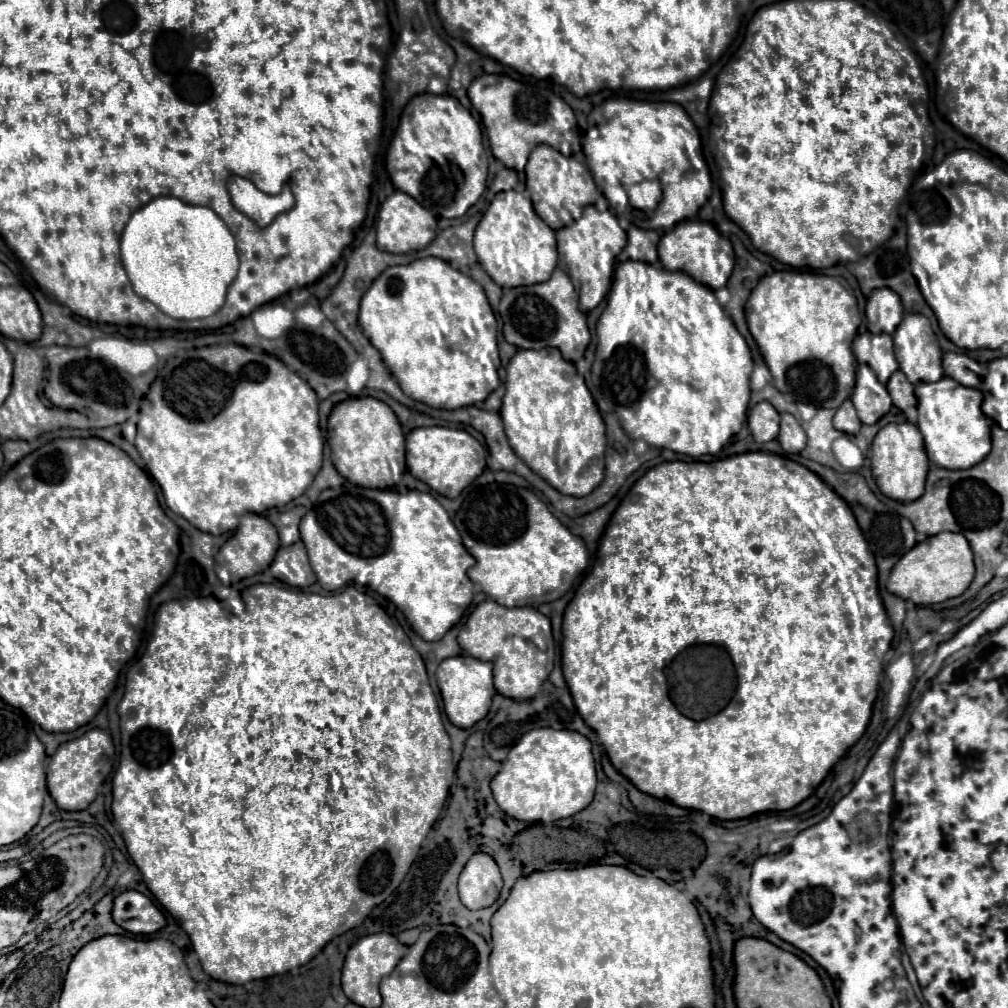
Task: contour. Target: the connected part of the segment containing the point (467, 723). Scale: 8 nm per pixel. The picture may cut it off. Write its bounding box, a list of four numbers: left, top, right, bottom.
[436,654,496,728]

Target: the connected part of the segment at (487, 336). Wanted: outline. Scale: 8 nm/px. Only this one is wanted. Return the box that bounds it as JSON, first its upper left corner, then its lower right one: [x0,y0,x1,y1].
[358,258,500,410]

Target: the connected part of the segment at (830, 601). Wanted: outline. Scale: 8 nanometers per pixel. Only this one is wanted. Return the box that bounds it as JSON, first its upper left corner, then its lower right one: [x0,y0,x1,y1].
[562,452,894,820]

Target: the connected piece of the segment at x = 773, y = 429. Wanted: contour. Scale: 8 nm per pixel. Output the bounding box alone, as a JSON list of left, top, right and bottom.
[748,402,780,442]

